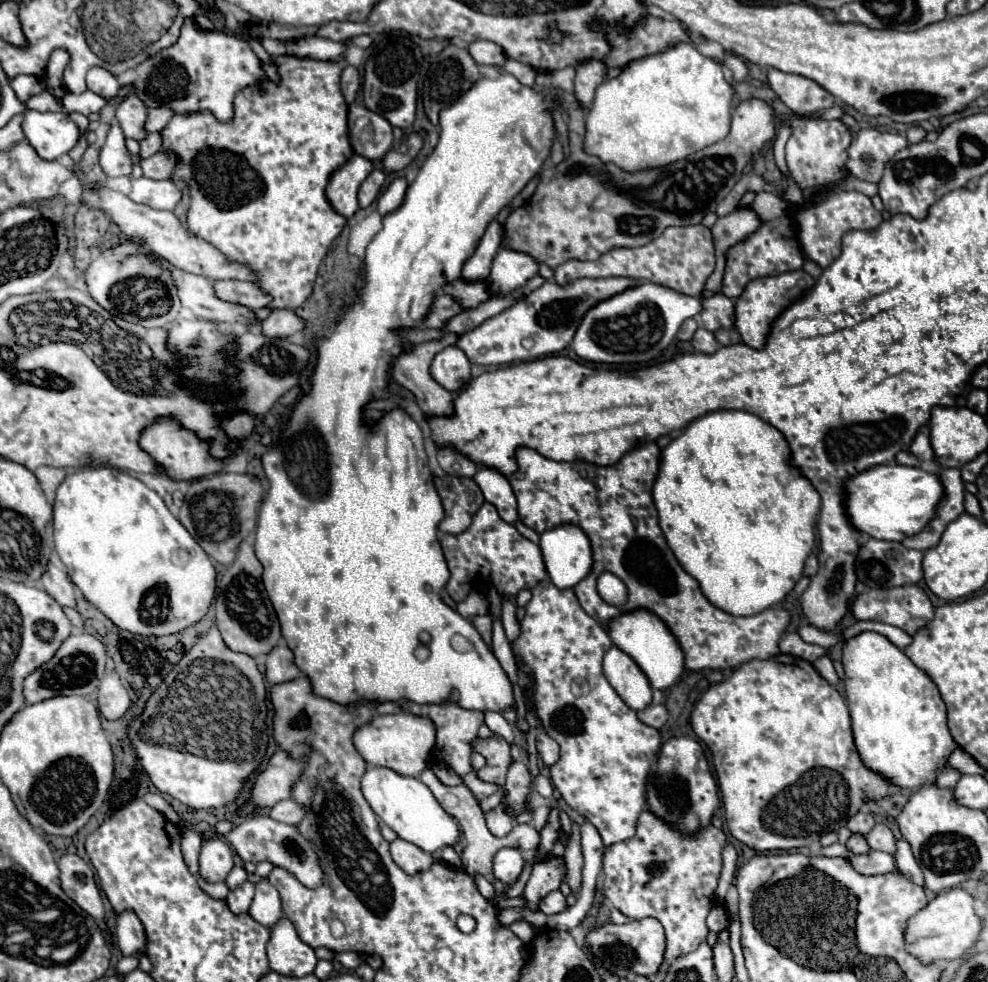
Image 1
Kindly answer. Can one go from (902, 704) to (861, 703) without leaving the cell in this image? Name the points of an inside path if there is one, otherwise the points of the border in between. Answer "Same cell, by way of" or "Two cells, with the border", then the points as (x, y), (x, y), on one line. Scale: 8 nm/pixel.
Same cell, by way of (861, 702)

